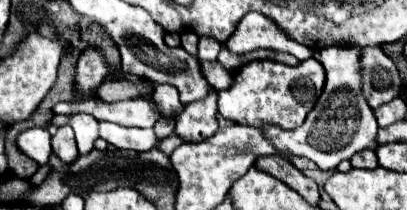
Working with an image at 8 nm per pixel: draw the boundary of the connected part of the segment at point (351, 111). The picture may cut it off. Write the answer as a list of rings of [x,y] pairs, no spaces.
[[[328,48],[316,52],[316,60],[326,70],[326,86],[304,124],[294,130],[282,130],[280,126],[270,124],[262,128],[262,134],[272,142],[278,154],[286,158],[306,156],[316,162],[320,170],[330,170],[336,168],[342,160],[350,160],[356,152],[362,152],[366,148],[376,150],[378,124],[372,114],[372,108],[368,106],[360,90],[358,58],[360,48]]]

